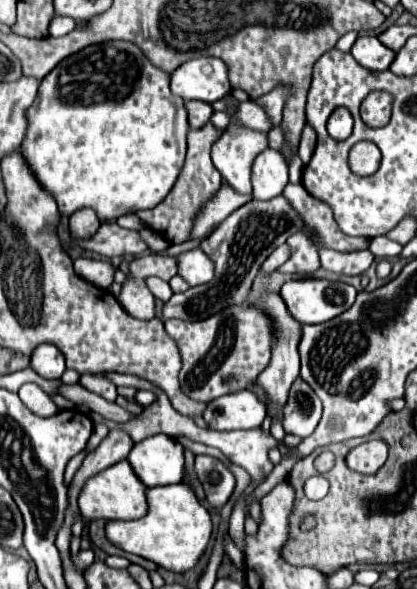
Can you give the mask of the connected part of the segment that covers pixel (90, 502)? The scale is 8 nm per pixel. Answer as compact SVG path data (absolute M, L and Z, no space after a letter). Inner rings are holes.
M122 460L114 466L110 466L108 470L102 470L100 474L92 476L78 498L78 506L84 518L88 520L96 520L96 518L104 518L104 520L136 520L142 518L144 514L148 514L148 502L146 502L146 484L142 480L138 480L138 476L134 474L132 466L128 464L128 460Z

